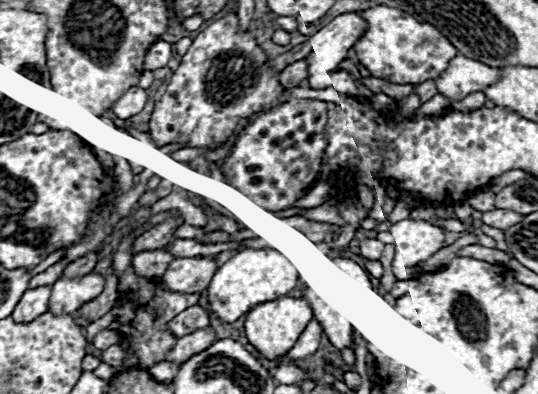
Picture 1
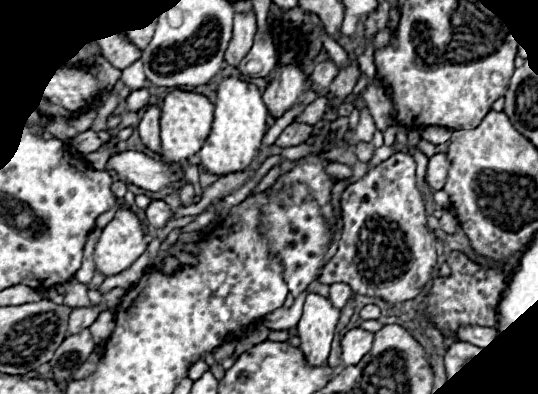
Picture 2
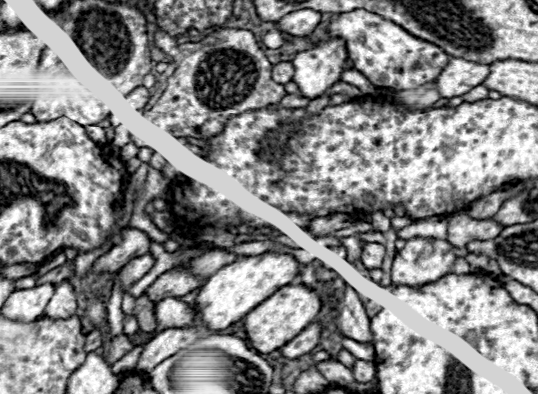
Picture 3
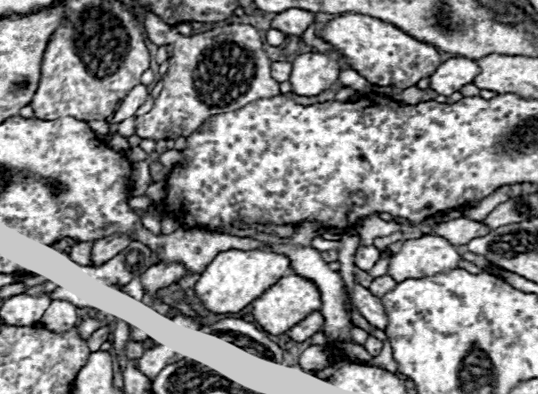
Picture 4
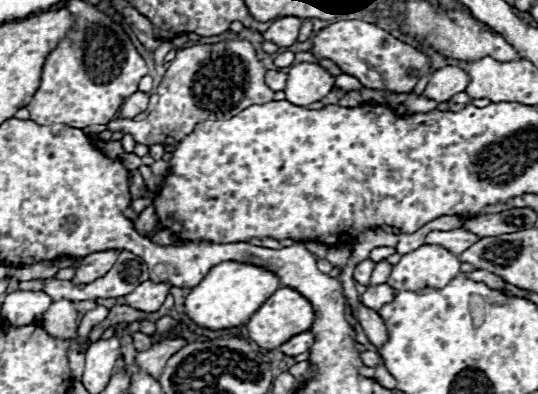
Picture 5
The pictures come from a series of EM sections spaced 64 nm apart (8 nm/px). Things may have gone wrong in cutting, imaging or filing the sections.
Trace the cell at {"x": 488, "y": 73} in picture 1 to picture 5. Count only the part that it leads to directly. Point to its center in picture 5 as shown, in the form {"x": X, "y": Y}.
{"x": 445, "y": 83}

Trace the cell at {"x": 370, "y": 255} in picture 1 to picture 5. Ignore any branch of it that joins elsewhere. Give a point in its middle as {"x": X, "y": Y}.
{"x": 363, "y": 273}

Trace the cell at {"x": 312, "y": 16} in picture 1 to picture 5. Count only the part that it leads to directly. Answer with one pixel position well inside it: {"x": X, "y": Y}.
{"x": 283, "y": 33}

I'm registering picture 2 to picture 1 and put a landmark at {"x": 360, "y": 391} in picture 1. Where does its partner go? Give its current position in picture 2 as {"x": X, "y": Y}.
{"x": 81, "y": 138}

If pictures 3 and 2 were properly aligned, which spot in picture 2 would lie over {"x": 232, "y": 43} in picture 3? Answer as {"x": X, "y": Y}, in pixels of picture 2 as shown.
{"x": 400, "y": 285}

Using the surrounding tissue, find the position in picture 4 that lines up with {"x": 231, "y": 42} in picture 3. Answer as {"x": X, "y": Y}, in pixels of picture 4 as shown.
{"x": 232, "y": 34}

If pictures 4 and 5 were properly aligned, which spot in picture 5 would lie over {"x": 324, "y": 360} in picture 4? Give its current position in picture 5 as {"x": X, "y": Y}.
{"x": 319, "y": 374}

